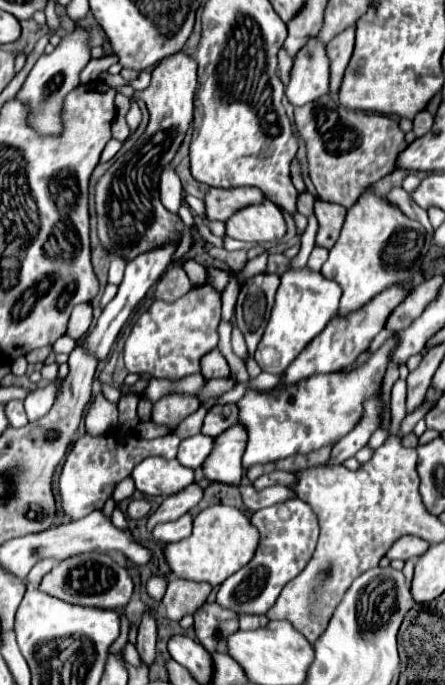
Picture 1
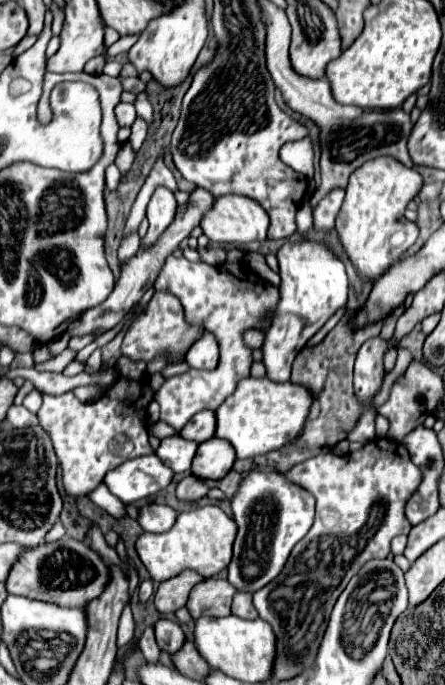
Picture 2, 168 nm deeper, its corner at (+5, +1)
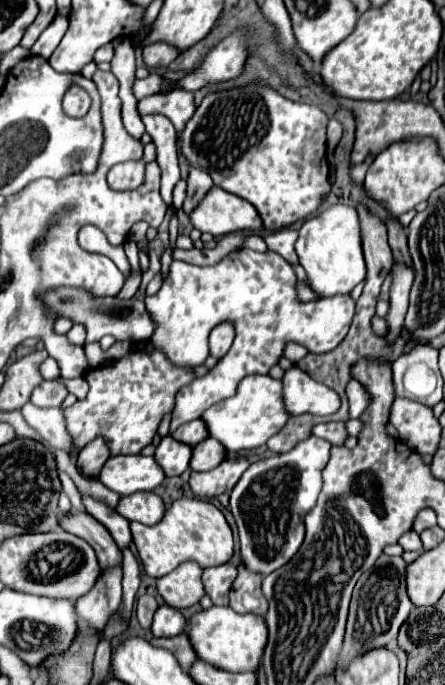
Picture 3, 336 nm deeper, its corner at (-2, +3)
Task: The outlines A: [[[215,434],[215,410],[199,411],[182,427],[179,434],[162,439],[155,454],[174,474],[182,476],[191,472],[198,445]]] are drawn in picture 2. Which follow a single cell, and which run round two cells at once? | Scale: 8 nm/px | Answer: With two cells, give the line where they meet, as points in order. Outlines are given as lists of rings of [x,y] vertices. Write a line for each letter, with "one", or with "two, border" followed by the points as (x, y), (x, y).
A: two, border (179, 433), (181, 436), (199, 443)

